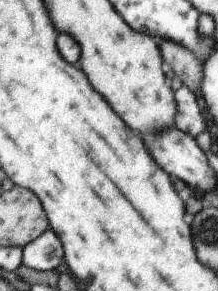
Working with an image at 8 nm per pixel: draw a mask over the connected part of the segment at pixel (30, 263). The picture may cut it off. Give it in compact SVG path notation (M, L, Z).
M43 231L38 238L33 239L26 246L21 247L21 264L39 275L45 270L53 270L57 267L62 260L62 247L60 247L60 241L58 237L52 233L52 231Z

